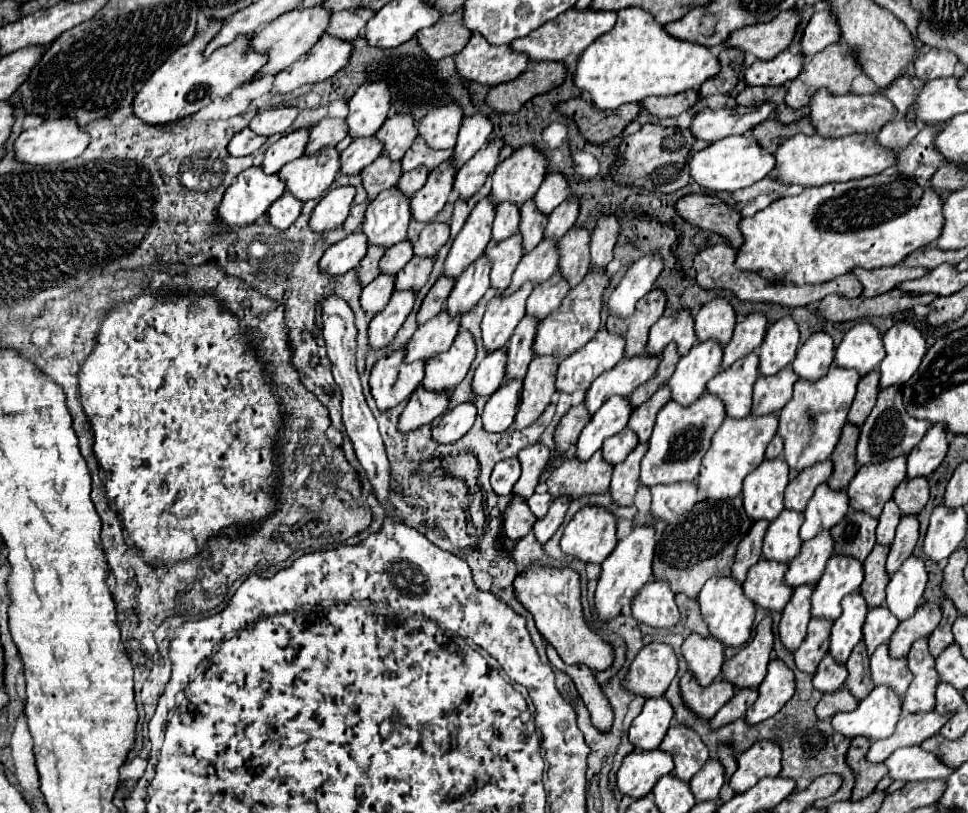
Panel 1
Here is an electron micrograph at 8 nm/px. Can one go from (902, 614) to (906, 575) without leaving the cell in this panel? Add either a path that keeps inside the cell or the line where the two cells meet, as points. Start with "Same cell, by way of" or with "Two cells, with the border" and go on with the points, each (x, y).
Same cell, by way of (910, 594)

